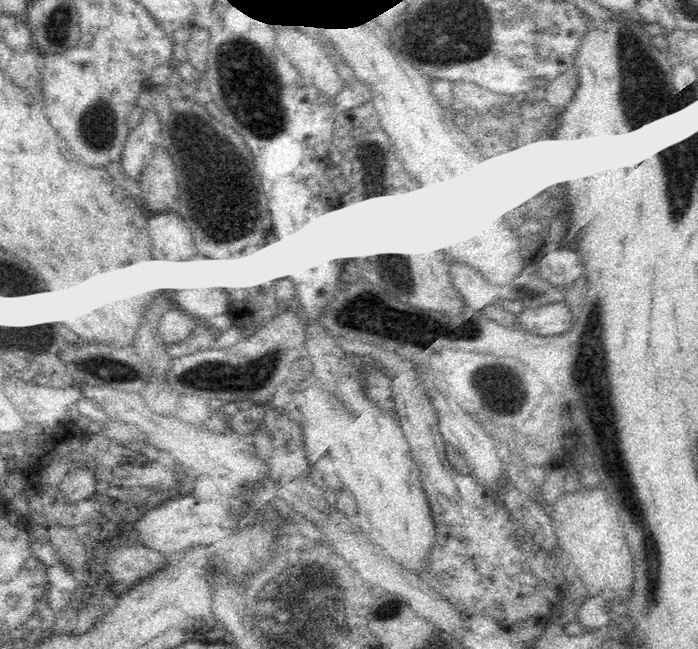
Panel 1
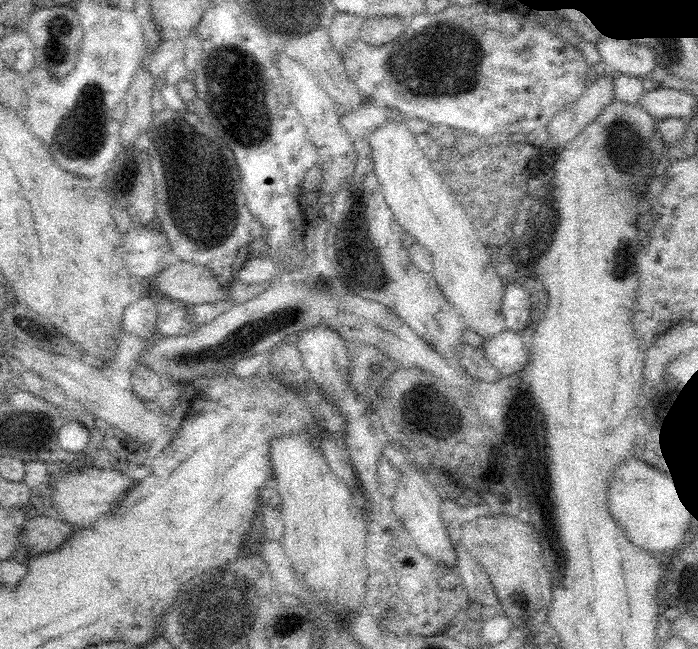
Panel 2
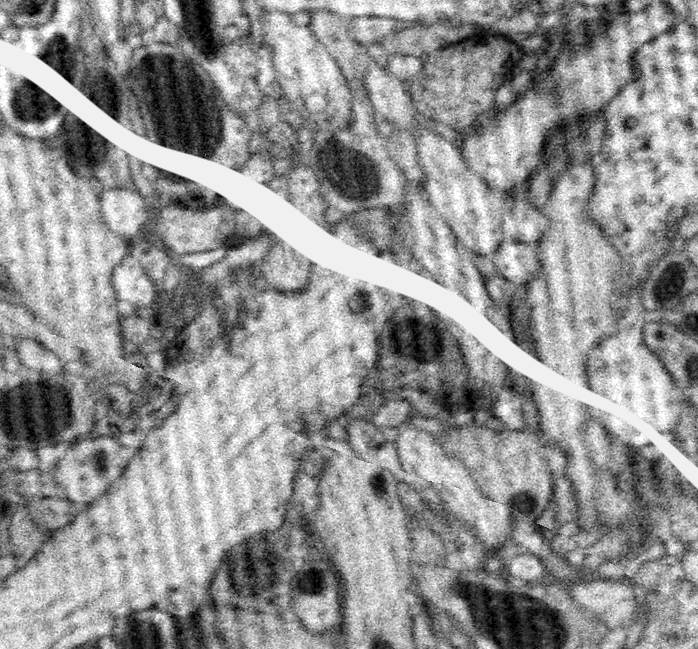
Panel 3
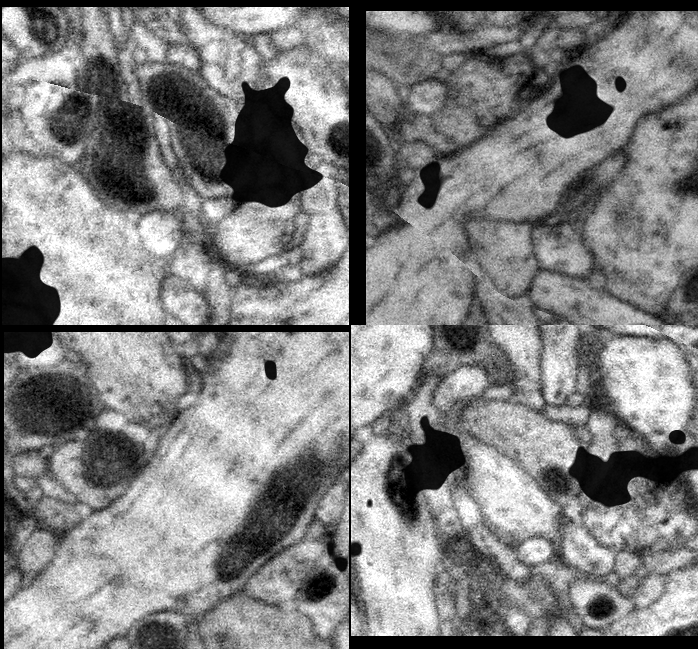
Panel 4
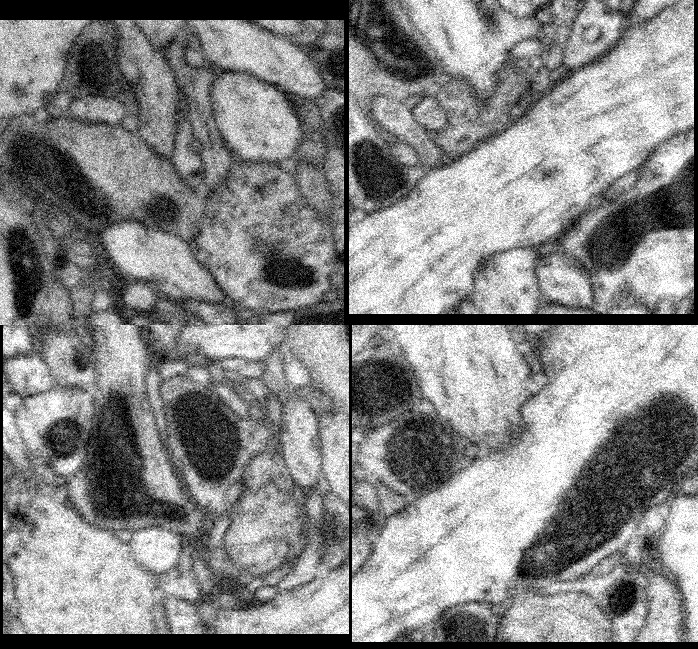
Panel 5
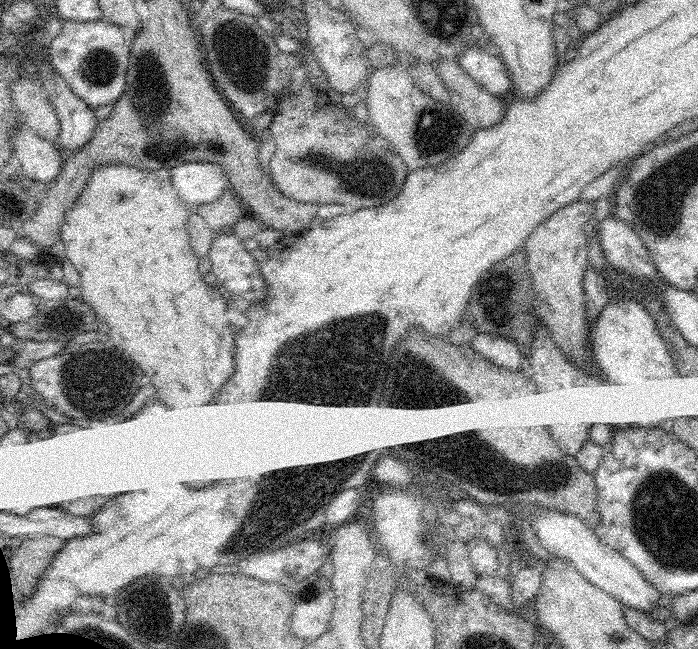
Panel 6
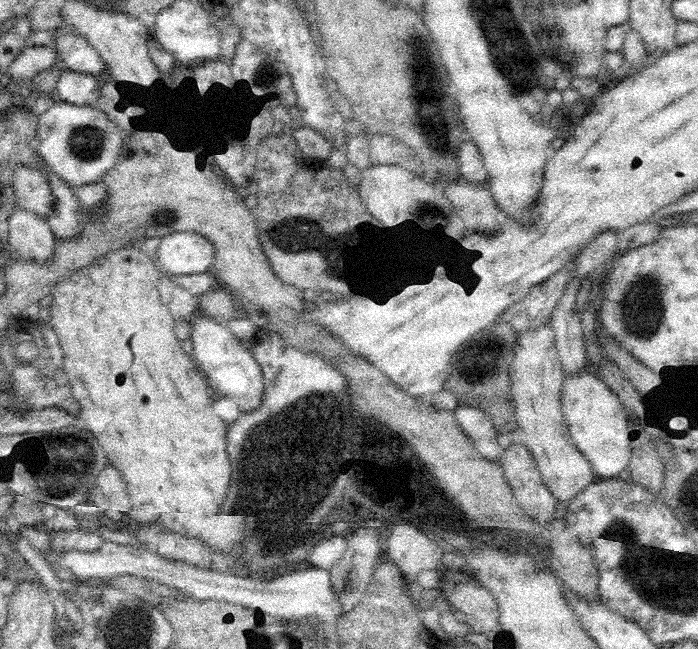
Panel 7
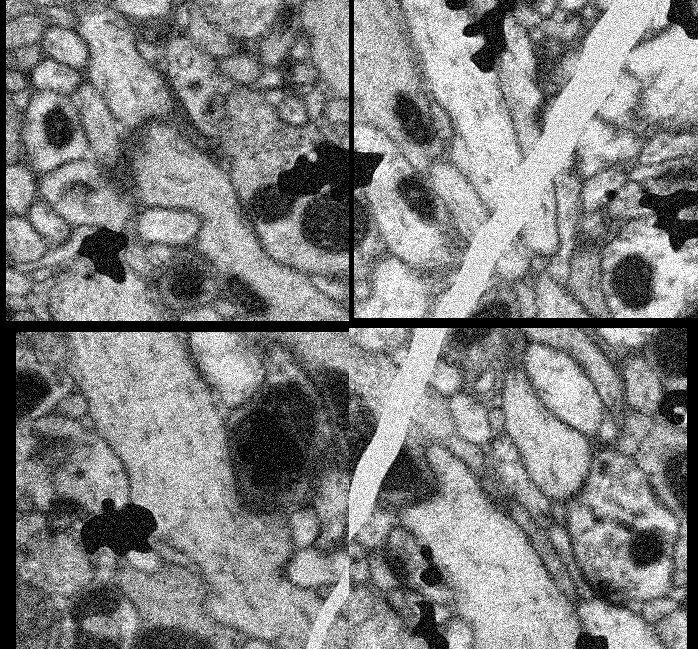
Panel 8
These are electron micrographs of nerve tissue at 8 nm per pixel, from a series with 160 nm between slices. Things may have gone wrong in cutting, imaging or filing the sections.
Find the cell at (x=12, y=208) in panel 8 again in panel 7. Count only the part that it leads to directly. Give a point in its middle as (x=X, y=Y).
(x=31, y=186)

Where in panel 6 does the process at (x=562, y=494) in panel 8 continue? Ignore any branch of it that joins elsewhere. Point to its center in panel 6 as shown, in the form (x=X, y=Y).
(x=556, y=253)

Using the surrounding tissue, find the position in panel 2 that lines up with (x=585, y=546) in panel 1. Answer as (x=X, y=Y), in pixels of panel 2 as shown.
(x=503, y=571)

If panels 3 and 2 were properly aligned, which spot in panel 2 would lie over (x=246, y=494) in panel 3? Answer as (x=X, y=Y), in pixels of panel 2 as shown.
(x=221, y=532)

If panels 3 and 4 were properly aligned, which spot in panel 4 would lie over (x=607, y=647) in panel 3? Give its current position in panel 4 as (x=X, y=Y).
(x=628, y=621)

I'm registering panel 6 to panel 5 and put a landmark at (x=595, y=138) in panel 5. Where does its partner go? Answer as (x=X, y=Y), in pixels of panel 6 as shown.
(x=640, y=90)

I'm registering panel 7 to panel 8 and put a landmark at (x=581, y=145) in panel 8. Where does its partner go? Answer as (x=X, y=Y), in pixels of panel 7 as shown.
(x=587, y=175)

